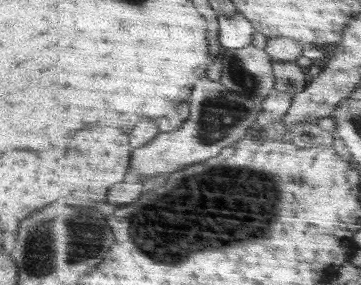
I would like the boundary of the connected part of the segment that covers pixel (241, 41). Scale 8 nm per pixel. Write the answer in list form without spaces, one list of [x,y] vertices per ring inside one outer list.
[[[220,16],[221,42],[226,49],[242,49],[253,44],[255,38],[255,26],[245,16]]]

